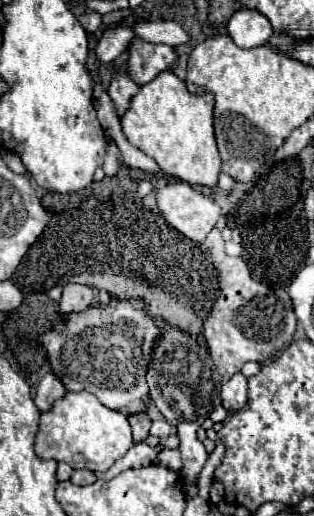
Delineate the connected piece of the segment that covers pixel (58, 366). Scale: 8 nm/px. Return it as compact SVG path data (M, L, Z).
M114 299L110 307L100 309L86 309L84 313L70 315L68 321L62 321L54 325L54 329L40 337L48 351L48 359L52 365L52 371L64 381L68 391L90 391L94 393L106 407L120 411L122 415L140 413L146 409L148 403L148 385L146 385L146 369L150 361L150 353L154 347L156 337L162 333L154 325L154 321L144 313L142 301L118 301Z

